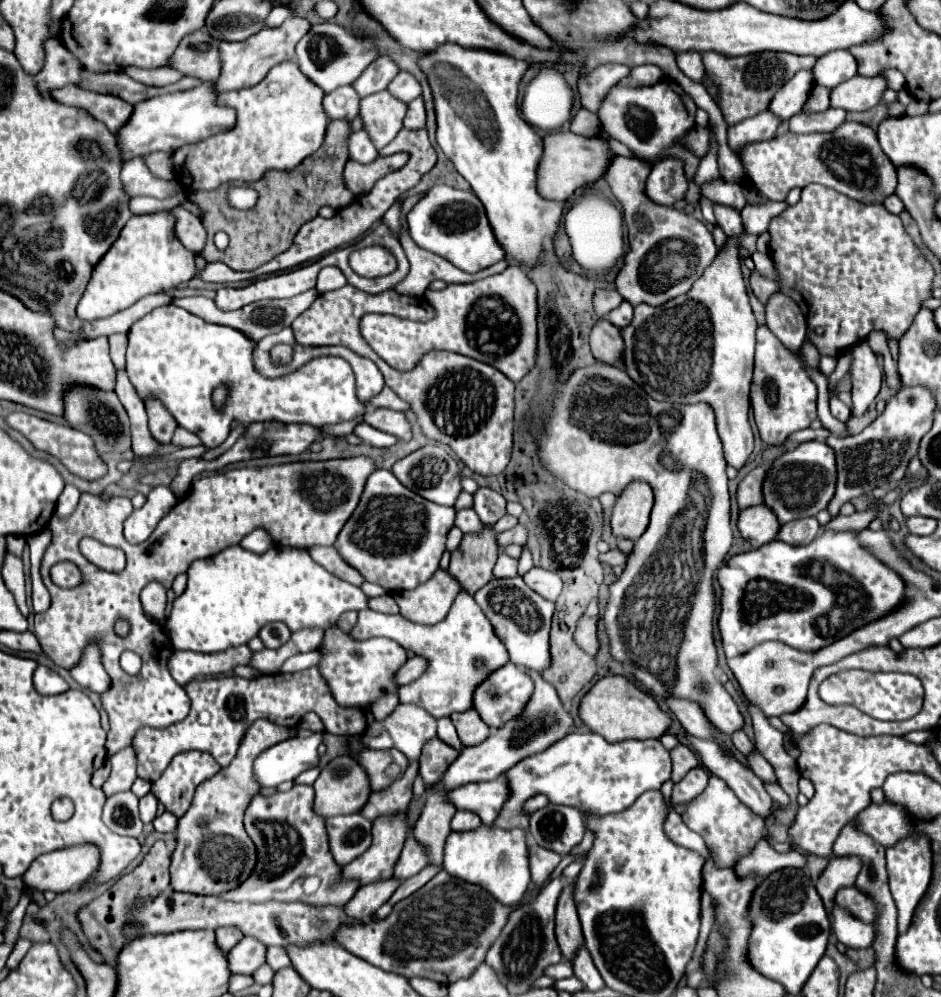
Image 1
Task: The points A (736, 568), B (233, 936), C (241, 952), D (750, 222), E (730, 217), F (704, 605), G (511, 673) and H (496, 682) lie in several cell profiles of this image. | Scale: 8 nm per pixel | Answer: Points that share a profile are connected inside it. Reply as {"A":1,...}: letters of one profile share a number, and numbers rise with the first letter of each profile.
{"A":1,"B":2,"C":3,"D":4,"E":5,"F":6,"G":7,"H":7}

